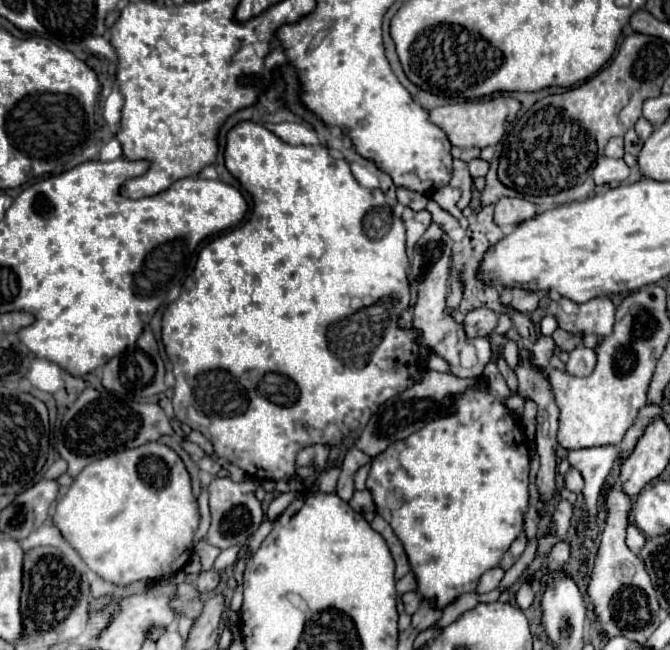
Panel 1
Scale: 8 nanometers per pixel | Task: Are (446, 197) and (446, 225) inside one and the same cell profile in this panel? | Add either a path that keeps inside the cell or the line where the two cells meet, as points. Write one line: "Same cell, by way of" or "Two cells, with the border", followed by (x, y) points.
Two cells, with the border (431, 197), (444, 211), (458, 219), (460, 225)

